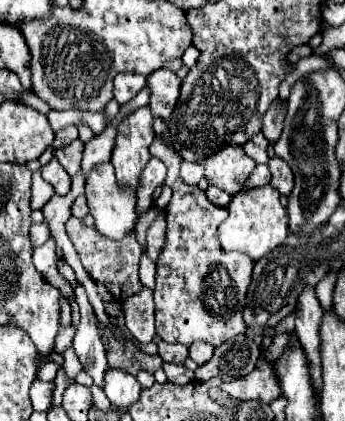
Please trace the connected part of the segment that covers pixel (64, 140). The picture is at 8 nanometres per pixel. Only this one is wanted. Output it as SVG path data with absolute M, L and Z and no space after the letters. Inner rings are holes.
M66 126L62 130L56 132L56 138L54 138L54 148L60 148L60 146L68 146L70 142L74 142L78 138L78 130L76 126Z

